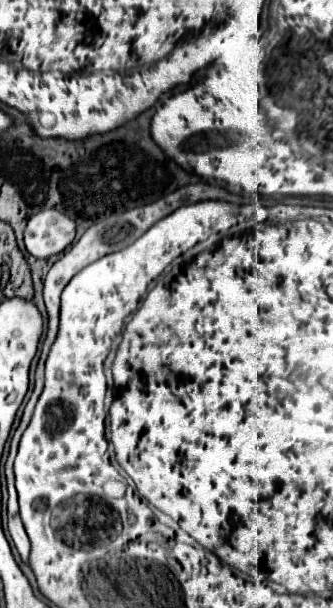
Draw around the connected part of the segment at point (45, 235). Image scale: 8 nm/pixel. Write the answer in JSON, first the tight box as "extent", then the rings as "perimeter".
{"extent":[23,208,75,258],"perimeter":[[[53,208],[33,214],[23,232],[25,248],[35,258],[61,254],[75,240],[75,222]]]}

